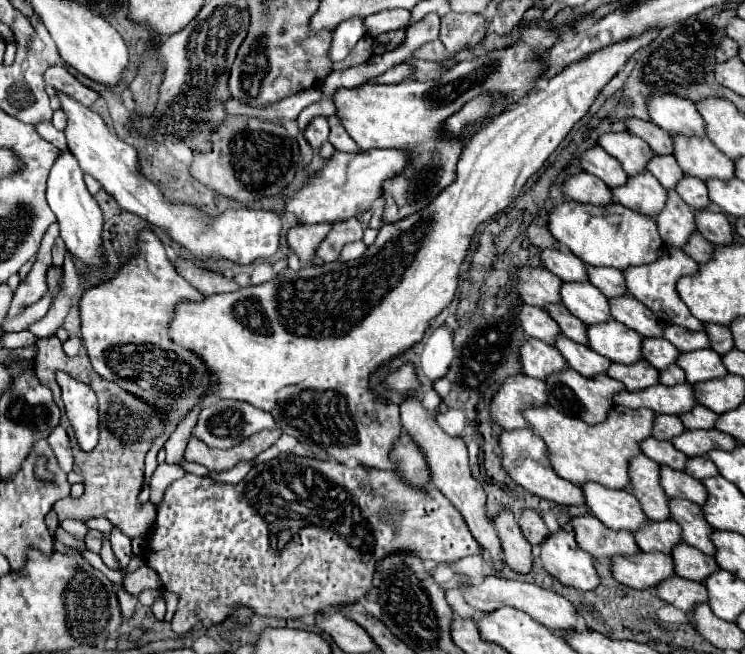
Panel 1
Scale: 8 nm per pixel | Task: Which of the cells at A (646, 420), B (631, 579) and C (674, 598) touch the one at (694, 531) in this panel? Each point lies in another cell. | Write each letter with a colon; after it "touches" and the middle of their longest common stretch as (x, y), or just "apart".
A: apart
B: apart
C: apart

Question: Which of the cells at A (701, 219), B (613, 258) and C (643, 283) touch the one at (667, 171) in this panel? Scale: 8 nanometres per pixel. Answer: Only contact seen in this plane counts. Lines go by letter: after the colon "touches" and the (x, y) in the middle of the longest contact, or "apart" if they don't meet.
A: apart
B: apart
C: apart

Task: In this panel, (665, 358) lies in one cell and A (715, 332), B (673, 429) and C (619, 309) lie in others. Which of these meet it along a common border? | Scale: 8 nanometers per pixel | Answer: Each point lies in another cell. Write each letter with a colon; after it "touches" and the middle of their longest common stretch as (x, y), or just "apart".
A: apart
B: apart
C: touches (651, 336)

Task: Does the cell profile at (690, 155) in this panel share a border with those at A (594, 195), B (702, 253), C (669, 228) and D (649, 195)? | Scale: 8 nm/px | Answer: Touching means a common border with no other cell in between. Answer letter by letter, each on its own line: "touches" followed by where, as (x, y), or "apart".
A: apart
B: apart
C: apart
D: apart

